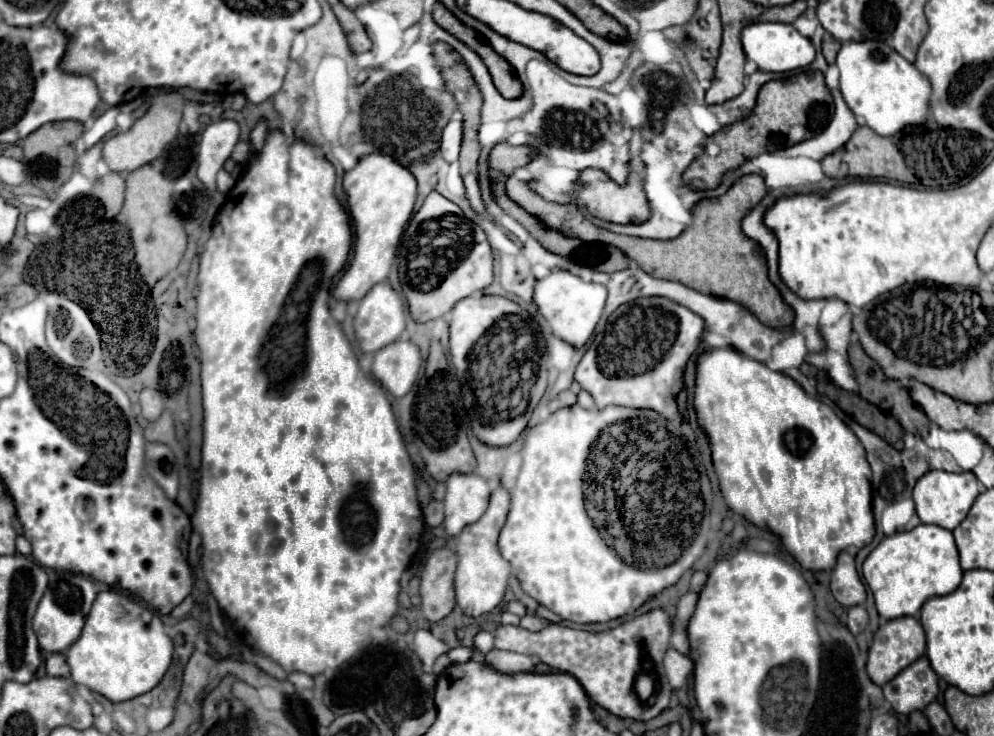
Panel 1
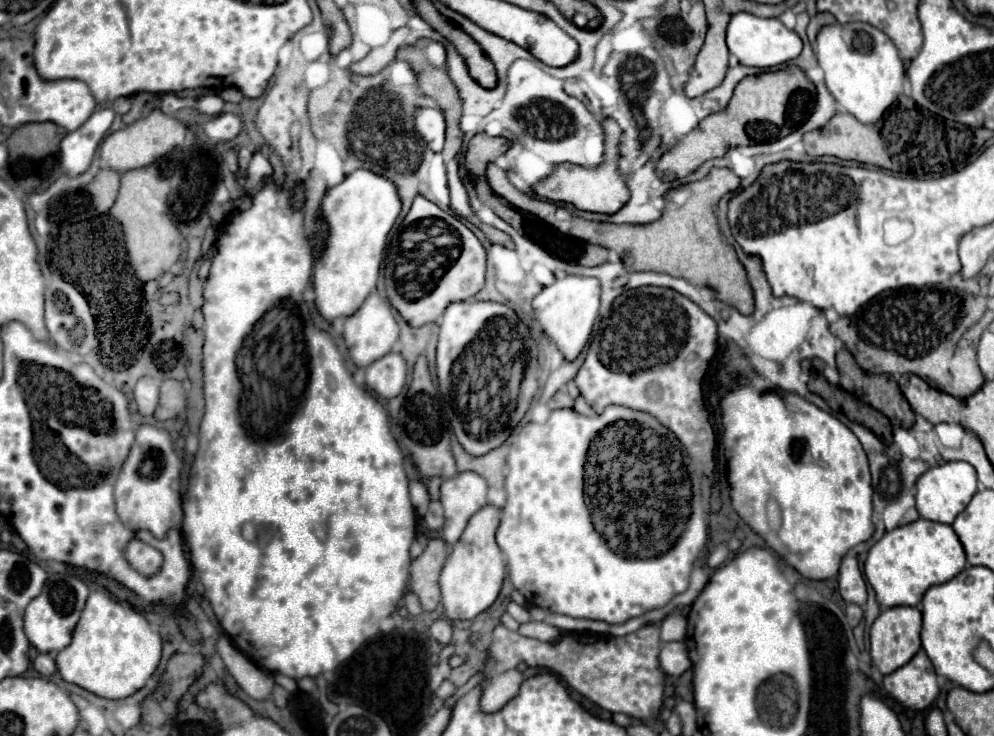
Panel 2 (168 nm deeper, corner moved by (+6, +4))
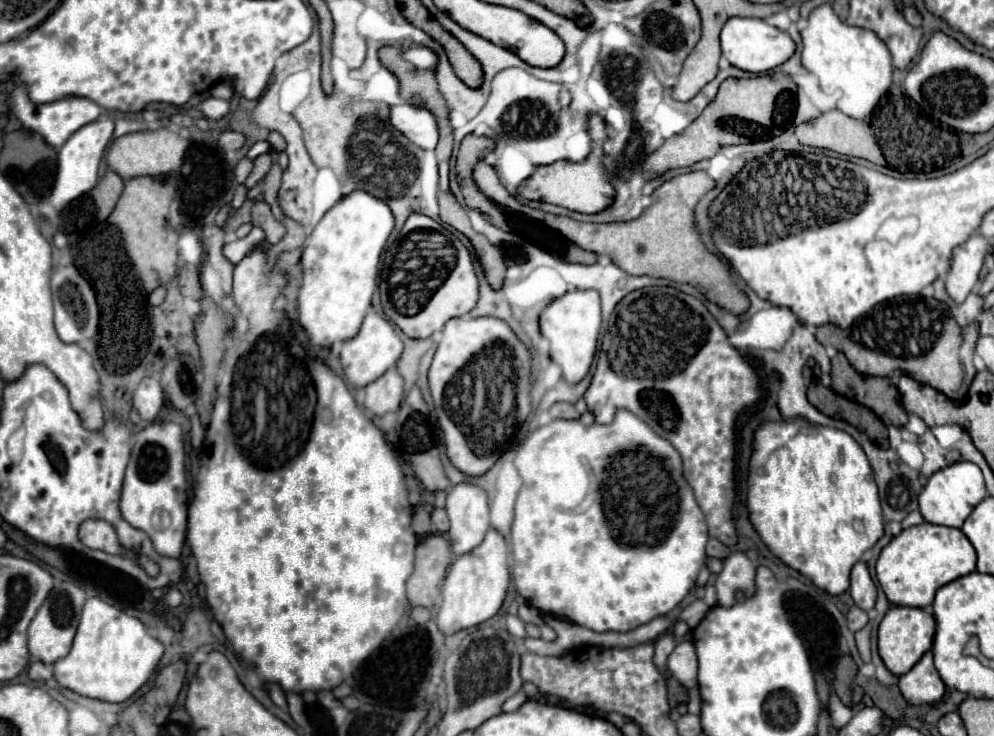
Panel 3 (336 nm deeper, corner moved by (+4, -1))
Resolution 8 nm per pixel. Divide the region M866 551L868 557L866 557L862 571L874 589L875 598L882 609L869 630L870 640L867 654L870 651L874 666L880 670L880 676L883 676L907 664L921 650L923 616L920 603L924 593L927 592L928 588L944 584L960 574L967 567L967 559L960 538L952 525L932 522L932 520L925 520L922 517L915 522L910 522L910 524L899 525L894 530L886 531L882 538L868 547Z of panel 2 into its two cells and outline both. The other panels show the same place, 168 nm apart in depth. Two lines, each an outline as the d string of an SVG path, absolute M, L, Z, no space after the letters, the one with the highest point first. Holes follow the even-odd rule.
M922 517L915 522L910 522L910 524L899 525L894 530L886 531L882 538L868 547L866 551L868 557L866 557L862 571L874 589L875 598L877 598L882 610L894 606L920 606L928 588L952 580L954 576L960 574L967 567L965 550L954 527L949 524L925 520Z
M894 606L883 609L870 628L870 640L867 654L870 651L874 666L880 670L880 676L890 674L907 664L921 650L921 630L923 616L920 606Z

